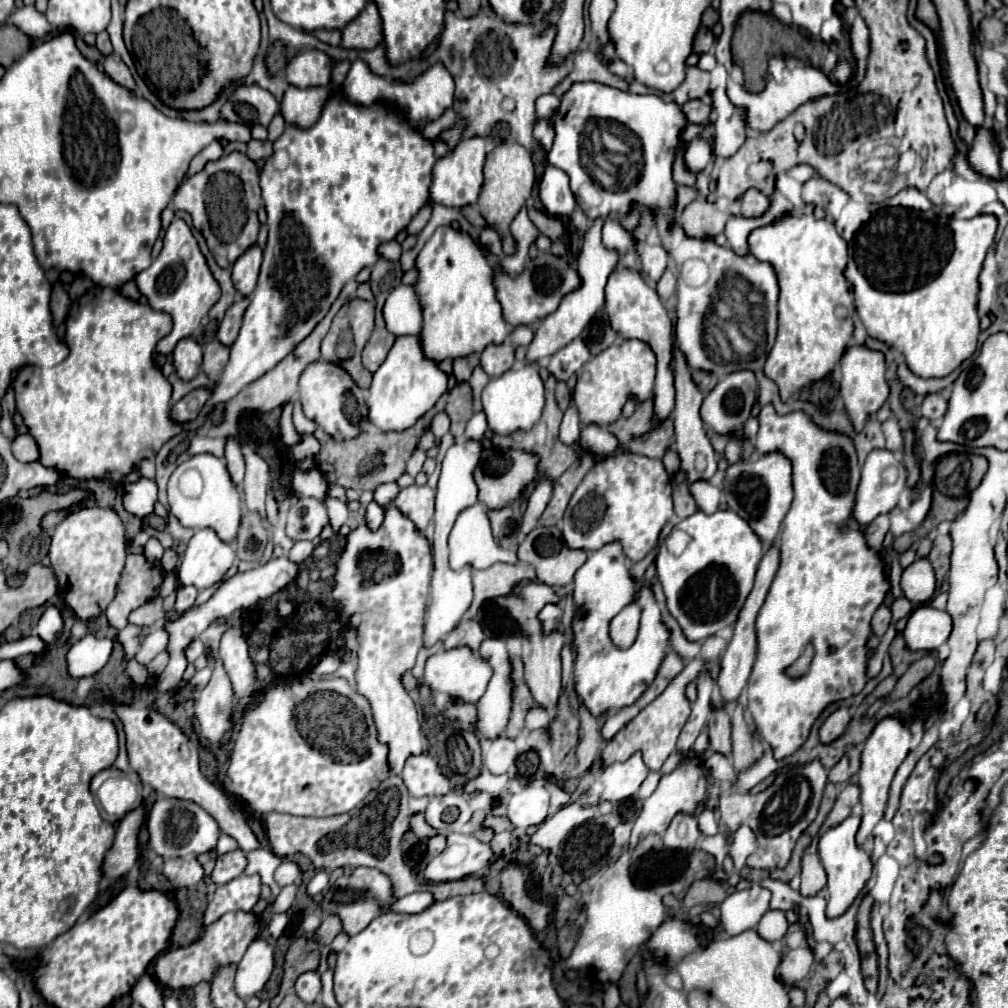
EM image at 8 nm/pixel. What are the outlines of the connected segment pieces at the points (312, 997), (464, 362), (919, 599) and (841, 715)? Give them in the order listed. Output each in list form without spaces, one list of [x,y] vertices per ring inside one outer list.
[[[305,972],[297,978],[297,984],[295,984],[295,992],[299,994],[299,998],[307,1004],[315,1002],[319,998],[319,992],[321,992],[321,980],[319,980],[319,974],[317,972]]]
[[[469,354],[469,356],[459,356],[459,358],[455,358],[455,362],[453,362],[453,374],[455,374],[455,378],[457,378],[457,382],[459,380],[469,380],[469,376],[471,376],[471,372],[473,372],[473,368],[479,364],[479,354]]]
[[[919,558],[903,570],[901,590],[915,606],[925,604],[933,598],[935,592],[935,574],[927,558]]]
[[[837,708],[835,712],[831,712],[831,714],[825,718],[825,722],[821,724],[821,728],[819,728],[819,738],[821,738],[821,742],[829,744],[829,742],[833,742],[835,738],[839,738],[839,736],[847,730],[849,720],[851,720],[851,714],[849,714],[847,708]]]

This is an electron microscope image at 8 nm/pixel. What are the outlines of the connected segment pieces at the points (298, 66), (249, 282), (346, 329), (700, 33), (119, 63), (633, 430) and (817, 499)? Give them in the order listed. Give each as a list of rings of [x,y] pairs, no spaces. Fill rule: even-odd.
[[[307,50],[291,56],[285,66],[285,78],[297,88],[325,86],[329,82],[331,58],[321,50]]]
[[[253,244],[247,248],[231,266],[231,276],[233,284],[239,290],[241,296],[249,296],[255,290],[257,276],[261,268],[261,246]]]
[[[353,298],[351,302],[347,302],[337,312],[337,316],[333,318],[331,330],[323,338],[323,344],[321,344],[323,360],[331,360],[335,364],[343,364],[343,368],[347,368],[347,372],[351,372],[353,380],[361,388],[369,388],[369,384],[371,384],[371,372],[363,366],[361,352],[363,352],[363,346],[367,344],[367,340],[369,340],[369,336],[373,332],[373,326],[375,326],[375,306],[373,306],[373,302],[367,302],[367,300],[361,300],[361,298]]]
[[[701,26],[701,28],[697,30],[697,34],[695,34],[693,50],[695,50],[697,54],[703,54],[703,52],[707,52],[707,50],[711,48],[711,44],[713,44],[713,34],[711,34],[711,30],[705,28],[705,26]]]
[[[113,52],[103,58],[103,70],[105,70],[105,74],[111,76],[117,84],[123,84],[123,86],[129,88],[129,90],[135,88],[135,82],[133,82],[133,76],[131,76],[127,64],[125,64],[119,56],[115,56]]]
[[[653,396],[641,402],[635,414],[627,420],[619,418],[607,426],[611,434],[619,440],[621,452],[643,454],[649,458],[663,458],[669,440],[673,436],[673,418],[655,422],[653,418]]]
[[[765,404],[757,418],[761,424],[755,448],[757,454],[763,456],[771,452],[781,452],[791,462],[793,484],[793,501],[774,542],[778,544],[781,554],[779,570],[757,616],[757,658],[749,676],[747,706],[753,716],[755,730],[771,744],[773,756],[779,760],[793,754],[805,742],[815,718],[823,712],[825,706],[829,706],[835,700],[859,694],[863,690],[867,682],[865,642],[871,636],[871,616],[877,610],[877,606],[883,604],[883,598],[889,590],[889,582],[885,578],[879,554],[871,552],[871,548],[867,548],[867,542],[863,540],[863,532],[857,526],[849,524],[851,504],[855,500],[855,488],[861,476],[853,440],[841,432],[817,426],[801,410],[781,416],[775,412],[771,404]],[[807,642],[813,642],[815,646],[815,656],[809,666],[809,674],[791,680],[785,674],[785,670],[799,658]]]

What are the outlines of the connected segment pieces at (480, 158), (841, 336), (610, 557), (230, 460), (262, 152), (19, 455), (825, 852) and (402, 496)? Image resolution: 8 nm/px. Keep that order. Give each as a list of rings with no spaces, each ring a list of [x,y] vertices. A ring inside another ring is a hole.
[[[481,136],[463,138],[457,142],[451,152],[447,152],[443,158],[439,158],[433,166],[433,184],[431,184],[431,200],[451,206],[451,208],[463,208],[467,204],[475,204],[483,186],[483,162],[487,158],[485,140]]]
[[[785,214],[779,220],[755,228],[749,234],[749,252],[761,260],[769,262],[777,274],[779,282],[779,332],[775,346],[771,348],[767,362],[765,362],[765,374],[779,386],[781,400],[787,400],[795,390],[811,384],[813,380],[819,380],[827,376],[835,362],[841,358],[843,350],[847,348],[847,342],[853,334],[853,314],[855,304],[853,296],[849,292],[847,280],[843,276],[843,268],[847,264],[847,244],[837,234],[835,224],[827,222],[825,218],[815,218],[813,214]],[[843,304],[847,308],[847,318],[835,316],[835,306]]]
[[[611,542],[593,554],[589,552],[585,564],[575,574],[573,586],[573,600],[577,604],[577,616],[573,620],[573,650],[577,654],[575,690],[579,700],[601,718],[607,710],[619,710],[627,704],[633,704],[645,692],[669,650],[669,632],[661,624],[661,606],[655,602],[649,584],[641,588],[633,584],[627,558],[623,556],[623,550],[617,542]],[[633,598],[637,598],[643,608],[639,636],[631,648],[619,650],[615,644],[611,644],[609,620]]]
[[[227,438],[227,442],[225,442],[225,462],[227,462],[227,472],[233,480],[233,484],[241,486],[245,464],[243,464],[243,454],[241,454],[241,444],[239,444],[237,438]]]
[[[249,140],[247,142],[247,158],[251,160],[261,160],[271,156],[271,144],[269,142],[259,142],[259,140]]]
[[[17,434],[11,440],[11,452],[19,462],[33,462],[39,458],[39,448],[29,434]]]
[[[851,814],[849,818],[845,818],[841,824],[829,828],[821,838],[819,838],[819,858],[823,862],[823,868],[829,876],[829,882],[827,882],[827,892],[829,892],[829,902],[827,902],[827,916],[835,918],[835,916],[841,916],[851,904],[853,900],[859,896],[861,888],[865,886],[865,882],[869,880],[871,876],[871,858],[869,854],[857,846],[855,842],[855,832],[859,828],[859,822],[861,818]]]
[[[407,486],[395,498],[401,512],[409,516],[417,528],[425,530],[435,511],[435,492],[429,486]]]

